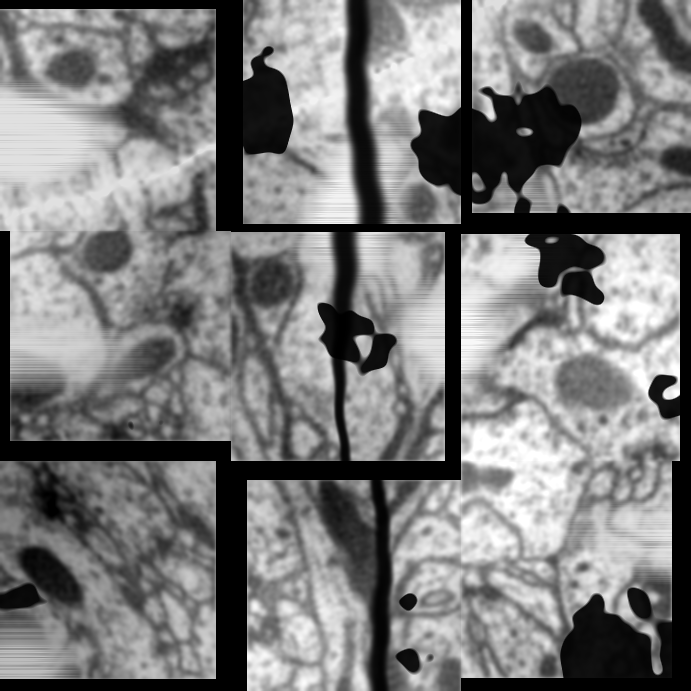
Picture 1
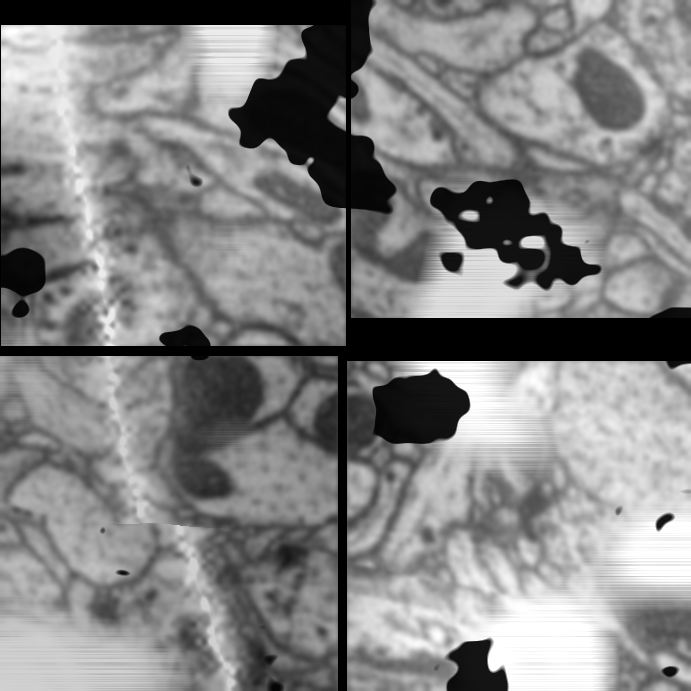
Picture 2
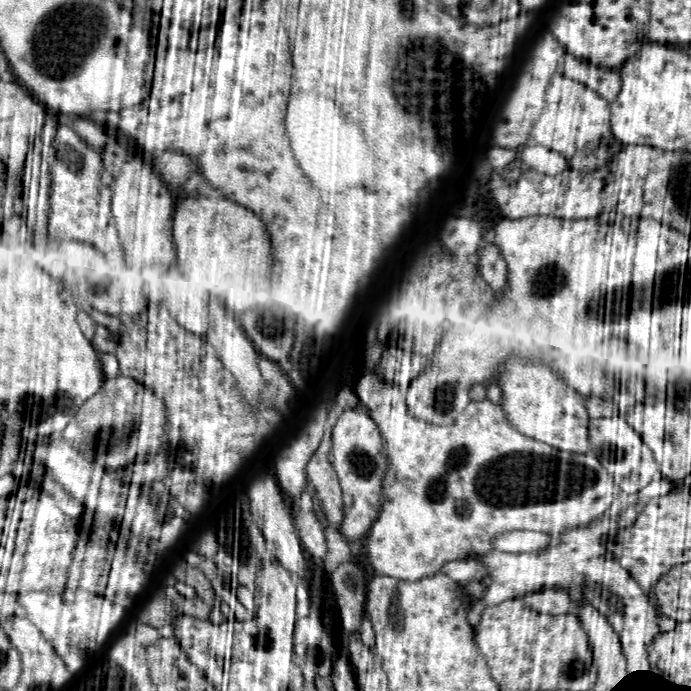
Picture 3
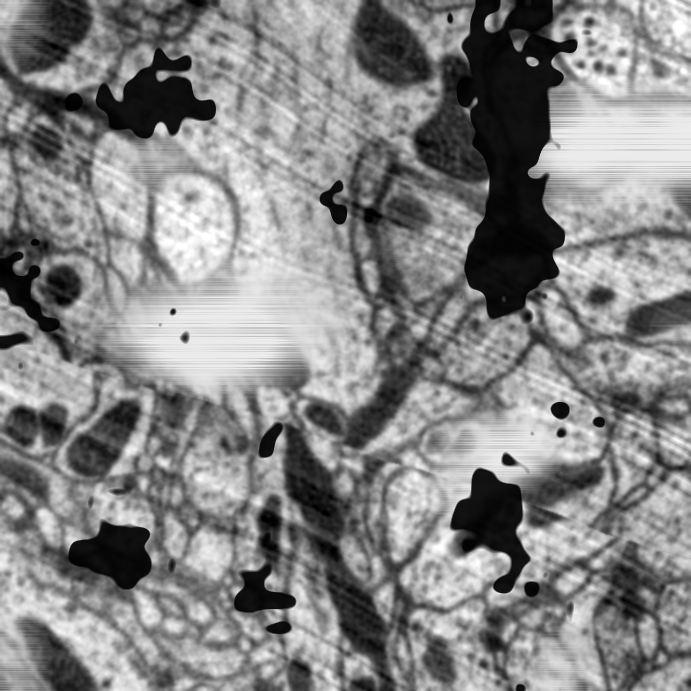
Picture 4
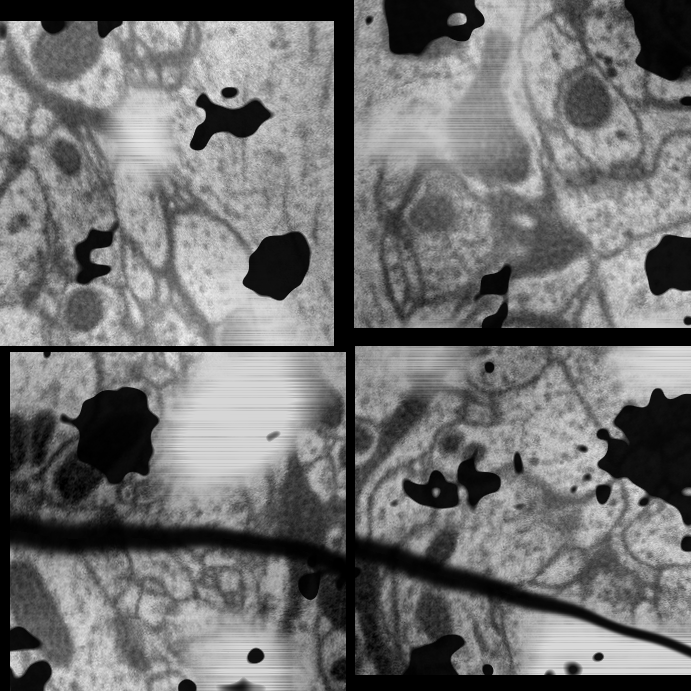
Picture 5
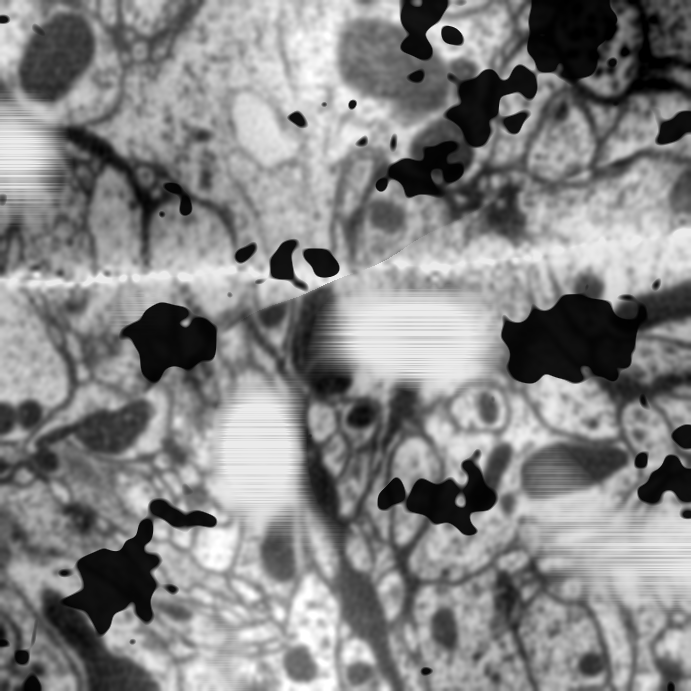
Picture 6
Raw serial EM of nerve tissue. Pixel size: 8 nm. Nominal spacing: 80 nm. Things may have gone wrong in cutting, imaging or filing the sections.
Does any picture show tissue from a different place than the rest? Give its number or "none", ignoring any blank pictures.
2

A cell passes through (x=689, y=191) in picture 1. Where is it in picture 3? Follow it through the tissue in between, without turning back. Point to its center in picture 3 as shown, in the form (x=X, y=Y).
(x=570, y=279)

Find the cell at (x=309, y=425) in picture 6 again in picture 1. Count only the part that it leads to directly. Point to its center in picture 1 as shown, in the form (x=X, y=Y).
(x=304, y=440)

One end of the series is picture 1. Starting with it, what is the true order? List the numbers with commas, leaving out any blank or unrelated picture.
1, 5, 4, 6, 3

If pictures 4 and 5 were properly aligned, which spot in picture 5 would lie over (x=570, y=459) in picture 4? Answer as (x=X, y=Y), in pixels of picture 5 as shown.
(x=576, y=475)

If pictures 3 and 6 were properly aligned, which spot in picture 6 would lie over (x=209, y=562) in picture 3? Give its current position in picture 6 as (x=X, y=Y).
(x=248, y=590)

